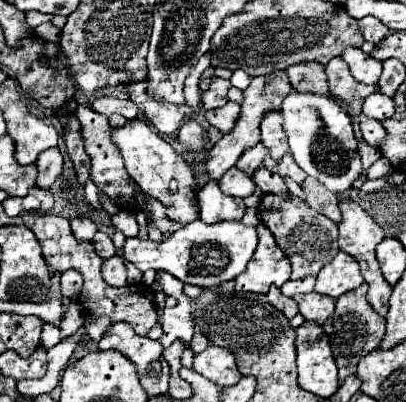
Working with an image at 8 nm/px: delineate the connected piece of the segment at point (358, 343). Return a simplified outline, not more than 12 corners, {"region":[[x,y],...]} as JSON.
{"region":[[367,286],[337,298],[323,324],[339,382],[375,350],[385,318],[369,306]]}

